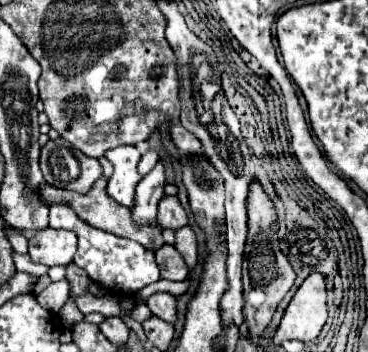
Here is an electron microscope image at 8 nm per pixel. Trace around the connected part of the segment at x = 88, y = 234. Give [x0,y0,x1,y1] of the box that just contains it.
[49,202,161,294]

